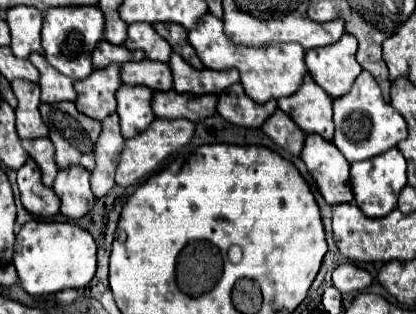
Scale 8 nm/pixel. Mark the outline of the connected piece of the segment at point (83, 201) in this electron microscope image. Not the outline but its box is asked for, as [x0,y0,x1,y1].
[53,167,95,221]

